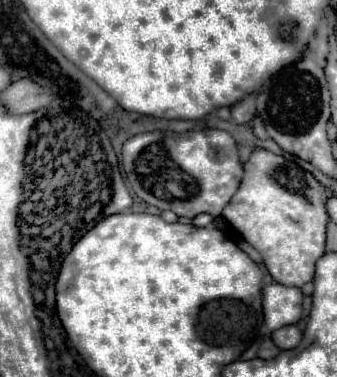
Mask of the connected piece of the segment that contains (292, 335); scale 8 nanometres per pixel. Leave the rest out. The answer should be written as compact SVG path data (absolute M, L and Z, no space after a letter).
M285 326L285 328L275 330L271 338L281 350L291 350L301 342L301 330L299 326Z

